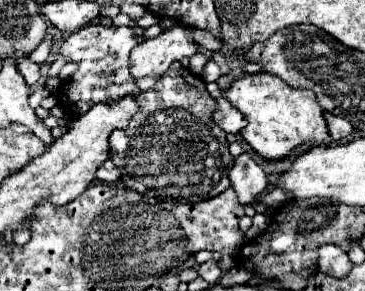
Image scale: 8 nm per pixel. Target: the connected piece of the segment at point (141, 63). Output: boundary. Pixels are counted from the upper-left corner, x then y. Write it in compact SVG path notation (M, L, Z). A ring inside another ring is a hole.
M176 24L170 30L162 30L158 38L146 40L132 50L130 72L134 78L162 76L172 62L190 58L196 52L198 46L192 38L192 30Z

